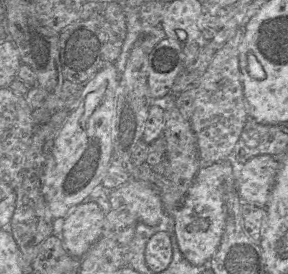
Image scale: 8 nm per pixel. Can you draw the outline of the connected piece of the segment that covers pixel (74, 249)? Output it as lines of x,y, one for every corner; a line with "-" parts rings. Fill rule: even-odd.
82,202
65,217
63,242
67,252
82,258
102,236
105,213
95,202

